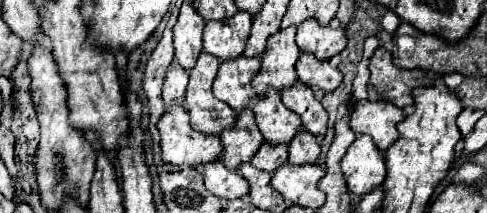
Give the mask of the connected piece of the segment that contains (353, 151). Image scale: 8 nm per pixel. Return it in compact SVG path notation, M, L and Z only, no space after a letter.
M358 135L342 157L342 173L348 189L364 195L386 179L386 165L370 135Z

